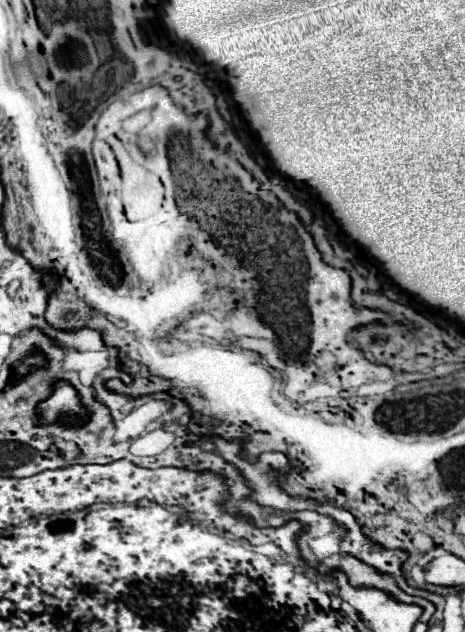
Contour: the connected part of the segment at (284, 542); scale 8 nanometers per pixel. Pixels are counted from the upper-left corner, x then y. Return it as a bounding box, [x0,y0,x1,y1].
[280,520,302,550]

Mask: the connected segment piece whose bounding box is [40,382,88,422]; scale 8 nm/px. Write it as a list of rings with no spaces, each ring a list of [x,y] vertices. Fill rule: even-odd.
[[[56,382],[54,394],[40,404],[40,410],[44,410],[44,418],[56,418],[56,414],[68,414],[68,418],[76,418],[76,422],[88,418],[78,402],[78,392],[68,382]]]

